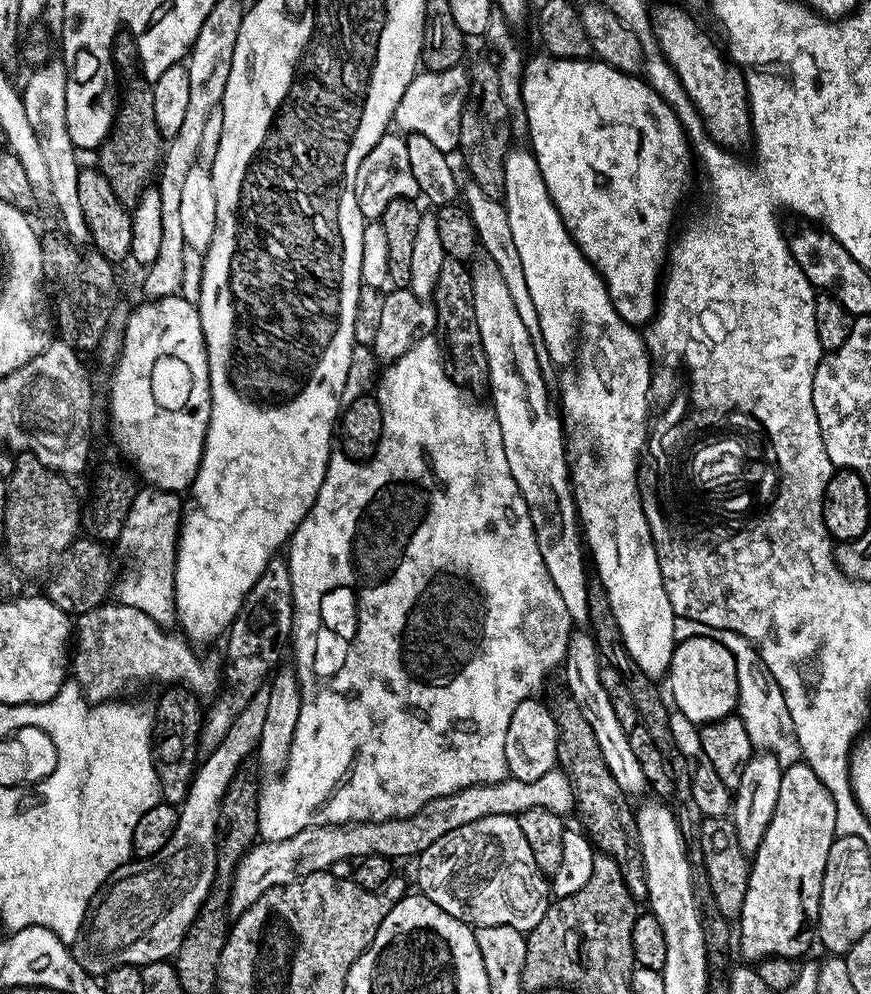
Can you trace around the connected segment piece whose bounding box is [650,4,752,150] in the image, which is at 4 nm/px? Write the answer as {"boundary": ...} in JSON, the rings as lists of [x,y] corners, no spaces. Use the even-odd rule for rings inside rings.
{"boundary":[[[664,4],[660,9],[653,11],[650,16],[650,27],[655,43],[660,43],[659,55],[668,61],[668,65],[676,71],[684,93],[692,100],[692,105],[700,113],[700,119],[709,136],[722,148],[740,150],[744,143],[749,143],[752,134],[752,114],[748,111],[748,84],[744,80],[744,73],[735,63],[696,25],[691,11],[672,4]]]}

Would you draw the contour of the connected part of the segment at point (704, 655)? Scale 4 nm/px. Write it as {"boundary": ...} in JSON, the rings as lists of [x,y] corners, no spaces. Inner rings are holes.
{"boundary":[[[715,635],[704,636],[701,640],[696,636],[688,636],[685,640],[683,637],[672,652],[667,680],[676,703],[675,711],[686,714],[692,724],[713,724],[737,711],[738,674],[735,673],[734,655]]]}

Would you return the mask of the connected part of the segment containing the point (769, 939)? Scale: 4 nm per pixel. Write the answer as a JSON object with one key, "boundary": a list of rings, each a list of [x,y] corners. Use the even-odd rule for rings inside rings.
{"boundary":[[[803,762],[785,767],[782,786],[778,786],[778,806],[774,806],[774,818],[770,818],[770,826],[766,826],[766,834],[750,860],[746,902],[742,902],[738,917],[738,940],[740,936],[740,952],[745,961],[759,962],[767,956],[800,958],[814,944],[826,854],[830,854],[830,846],[837,835],[834,798],[830,798],[830,790],[822,786],[822,778],[818,778],[818,774],[814,774],[814,770]]]}

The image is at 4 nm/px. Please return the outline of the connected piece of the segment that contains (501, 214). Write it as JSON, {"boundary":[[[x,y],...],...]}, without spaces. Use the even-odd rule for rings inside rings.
{"boundary":[[[474,182],[468,183],[469,185],[463,187],[462,196],[465,196],[465,207],[471,214],[471,220],[475,224],[475,230],[479,245],[483,250],[483,253],[487,256],[487,259],[495,262],[498,266],[499,273],[502,274],[502,278],[505,279],[506,286],[509,287],[510,296],[514,298],[514,306],[517,307],[518,314],[521,315],[522,322],[526,325],[526,330],[530,332],[530,336],[535,346],[535,353],[538,354],[539,368],[543,372],[544,380],[549,384],[555,381],[555,368],[553,366],[552,359],[549,356],[549,352],[546,350],[545,340],[541,338],[541,326],[538,323],[538,312],[534,307],[534,302],[531,301],[530,290],[526,289],[526,278],[522,269],[522,262],[519,261],[518,250],[515,249],[514,238],[510,231],[509,216],[506,214],[503,203],[500,200],[492,200],[488,196],[482,193],[482,188]]]}

